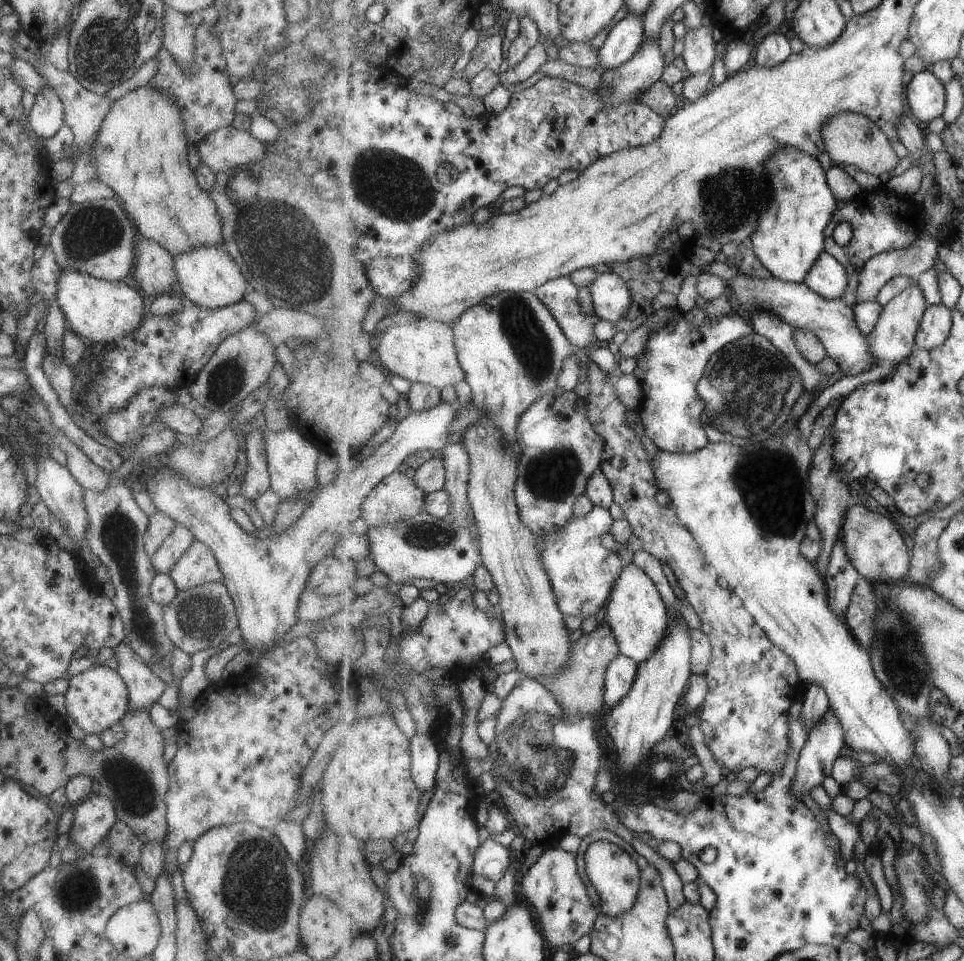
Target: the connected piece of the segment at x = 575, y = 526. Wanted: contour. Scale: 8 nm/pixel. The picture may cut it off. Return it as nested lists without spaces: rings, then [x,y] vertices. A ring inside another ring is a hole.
[[[595,506],[587,518],[569,518],[569,522],[549,536],[542,536],[545,544],[543,566],[549,575],[557,602],[565,616],[573,615],[585,619],[595,616],[612,593],[615,582],[621,576],[625,562],[617,551],[612,552],[603,546],[605,532],[610,532],[615,524],[608,508]]]

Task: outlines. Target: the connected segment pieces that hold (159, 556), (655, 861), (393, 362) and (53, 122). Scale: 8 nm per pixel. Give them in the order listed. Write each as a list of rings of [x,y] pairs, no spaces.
[[[175,523],[175,528],[171,530],[171,534],[163,539],[155,552],[151,554],[151,566],[154,568],[155,574],[169,574],[169,571],[181,554],[191,546],[194,537],[190,530],[187,530],[182,524]]]
[[[638,837],[630,842],[631,846],[641,854],[644,858],[649,860],[649,863],[653,864],[657,870],[659,870],[659,876],[661,876],[661,884],[663,884],[663,890],[665,890],[671,910],[677,910],[679,906],[683,906],[683,902],[687,902],[684,894],[684,884],[681,882],[681,876],[677,874],[675,870],[675,862],[663,858],[653,852],[652,849],[643,843]]]
[[[397,318],[395,326],[389,326],[377,336],[374,347],[376,357],[391,374],[397,374],[412,383],[444,389],[467,380],[465,370],[459,362],[454,326],[449,326],[449,323],[419,318]]]
[[[43,84],[35,94],[27,115],[27,124],[35,136],[41,139],[52,137],[64,124],[63,104],[49,84]]]

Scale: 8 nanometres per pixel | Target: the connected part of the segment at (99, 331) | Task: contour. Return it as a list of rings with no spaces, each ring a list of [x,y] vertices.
[[[73,270],[59,271],[54,300],[63,312],[67,328],[95,345],[113,345],[115,340],[129,336],[146,315],[141,296],[122,281],[97,280]]]

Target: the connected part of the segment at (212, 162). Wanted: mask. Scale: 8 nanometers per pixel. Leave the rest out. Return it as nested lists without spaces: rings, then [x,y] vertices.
[[[219,127],[196,144],[200,161],[213,172],[223,172],[235,166],[261,162],[268,153],[263,142],[255,140],[248,131],[234,127]]]

